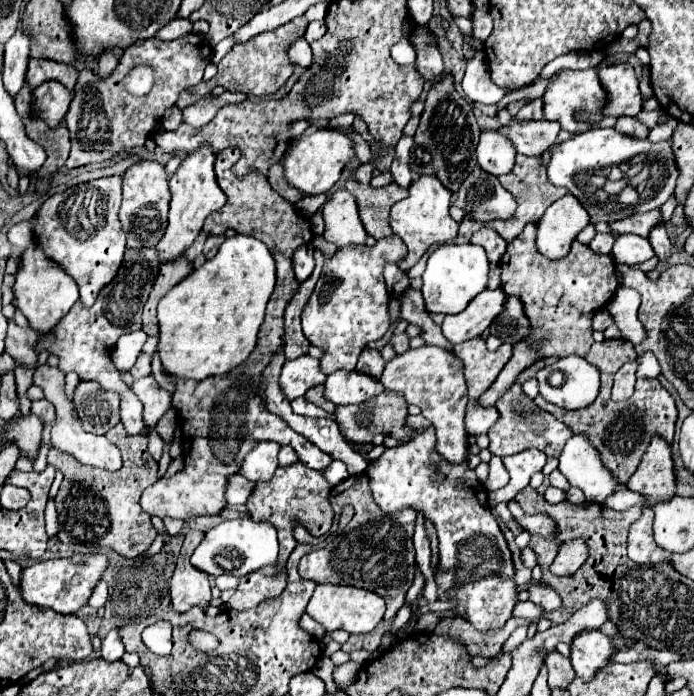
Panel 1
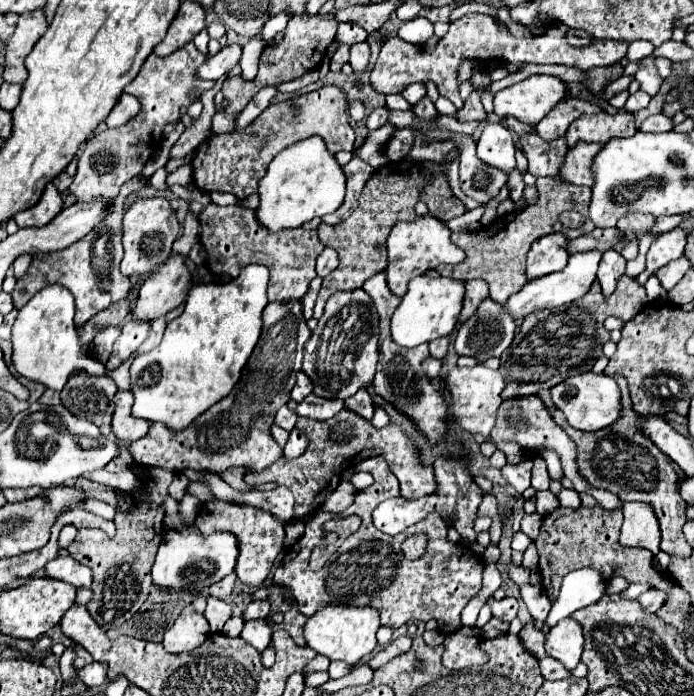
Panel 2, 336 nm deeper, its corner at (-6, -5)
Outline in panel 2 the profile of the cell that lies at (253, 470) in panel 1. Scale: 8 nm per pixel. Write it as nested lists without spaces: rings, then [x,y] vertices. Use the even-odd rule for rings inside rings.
[[[294,427],[292,433],[290,433],[290,439],[288,439],[286,447],[284,447],[284,457],[286,459],[296,459],[306,451],[306,447],[308,447],[308,437],[304,435],[304,431]]]

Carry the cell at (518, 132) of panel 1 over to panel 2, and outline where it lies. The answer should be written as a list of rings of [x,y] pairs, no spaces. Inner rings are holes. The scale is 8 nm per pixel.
[[[578,143],[576,147],[568,149],[566,159],[560,169],[560,177],[566,183],[574,185],[586,185],[592,187],[592,159],[598,155],[602,149],[600,143]]]

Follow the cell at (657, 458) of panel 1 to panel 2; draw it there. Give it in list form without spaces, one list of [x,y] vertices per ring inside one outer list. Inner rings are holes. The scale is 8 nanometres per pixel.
[[[624,503],[624,525],[620,533],[622,547],[642,547],[650,553],[660,551],[660,527],[650,505],[646,503]]]

